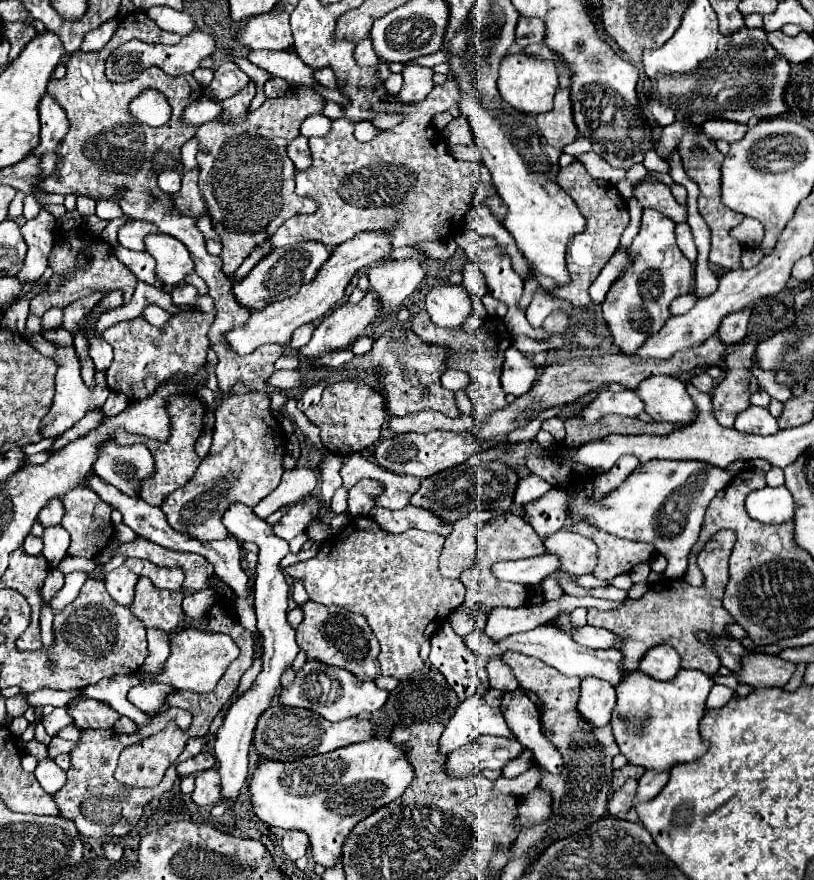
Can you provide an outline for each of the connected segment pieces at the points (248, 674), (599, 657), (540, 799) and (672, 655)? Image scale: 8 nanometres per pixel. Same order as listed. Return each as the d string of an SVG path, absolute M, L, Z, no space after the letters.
M262 656L253 660L252 666L244 673L240 680L240 686L238 686L238 690L234 692L234 694L238 694L238 696L242 696L252 684L254 684L254 680L258 674L260 674L262 670Z
M542 624L542 626L538 626L538 628L530 630L530 632L512 634L502 642L492 642L484 634L484 630L474 630L464 640L466 640L468 648L472 648L474 654L480 654L480 656L498 654L498 656L502 656L506 650L516 650L516 652L522 652L526 656L534 656L534 658L546 662L548 666L560 670L564 676L580 676L580 678L584 678L588 674L592 674L592 676L600 676L600 678L608 680L612 686L620 684L624 680L624 676L626 676L626 670L620 668L620 664L624 660L624 654L620 650L592 650L592 648L586 648L586 646L578 644L568 630L562 630L556 624Z
M534 790L528 796L518 800L518 814L520 814L520 828L524 824L540 824L540 820L548 818L550 796L544 790Z
M660 646L660 648L652 648L652 652L648 652L648 656L644 656L644 660L638 666L644 674L648 674L650 678L656 680L672 680L678 672L680 672L680 656L674 648L668 646Z

